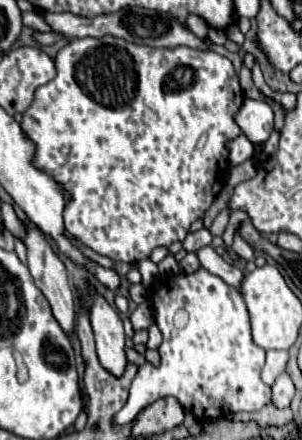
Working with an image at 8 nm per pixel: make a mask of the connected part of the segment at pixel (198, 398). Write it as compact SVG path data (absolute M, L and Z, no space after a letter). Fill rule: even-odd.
M202 266L192 274L176 274L164 282L158 282L150 292L150 302L154 308L154 320L160 328L164 340L158 348L160 352L160 366L154 368L152 364L144 364L138 368L138 374L132 382L130 396L126 406L114 416L116 424L128 424L134 420L146 406L150 406L160 396L176 396L182 408L194 414L198 420L208 420L216 416L228 416L230 412L254 412L262 406L270 404L272 388L266 386L260 378L260 370L264 366L264 350L252 344L250 324L248 324L248 310L238 292L238 288L226 284L220 276L210 274Z

